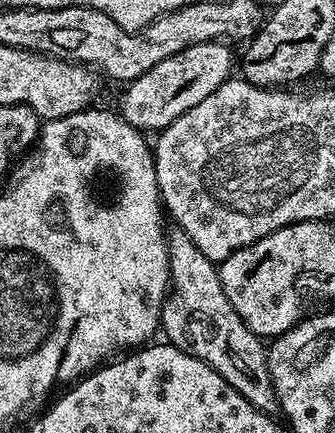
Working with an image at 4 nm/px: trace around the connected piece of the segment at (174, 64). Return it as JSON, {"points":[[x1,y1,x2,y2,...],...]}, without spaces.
{"points":[[207,41,186,47,186,51,178,51,178,55,162,59,162,63,154,63,146,75,138,75,138,79,123,86,124,94,118,106,120,116,141,131,166,128,174,123,174,119,178,119,178,115,190,111,190,107,198,107,206,95,214,95,222,83,230,80,233,76,232,49,231,44,222,41]]}

